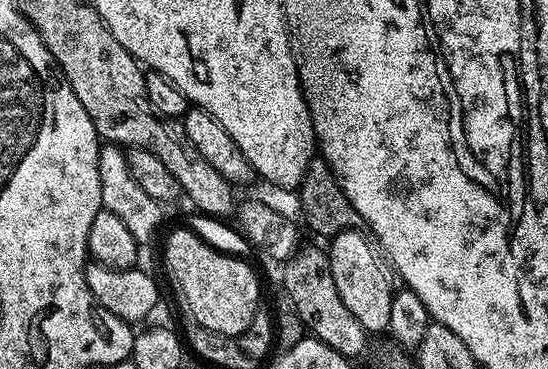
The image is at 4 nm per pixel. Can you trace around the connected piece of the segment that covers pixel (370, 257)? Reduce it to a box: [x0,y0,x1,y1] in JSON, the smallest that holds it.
[328,230,394,333]

